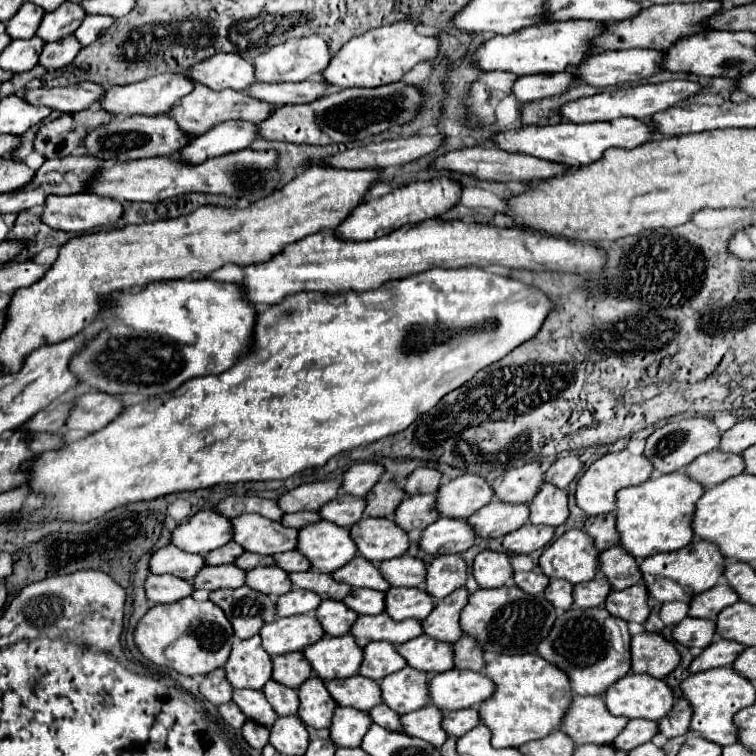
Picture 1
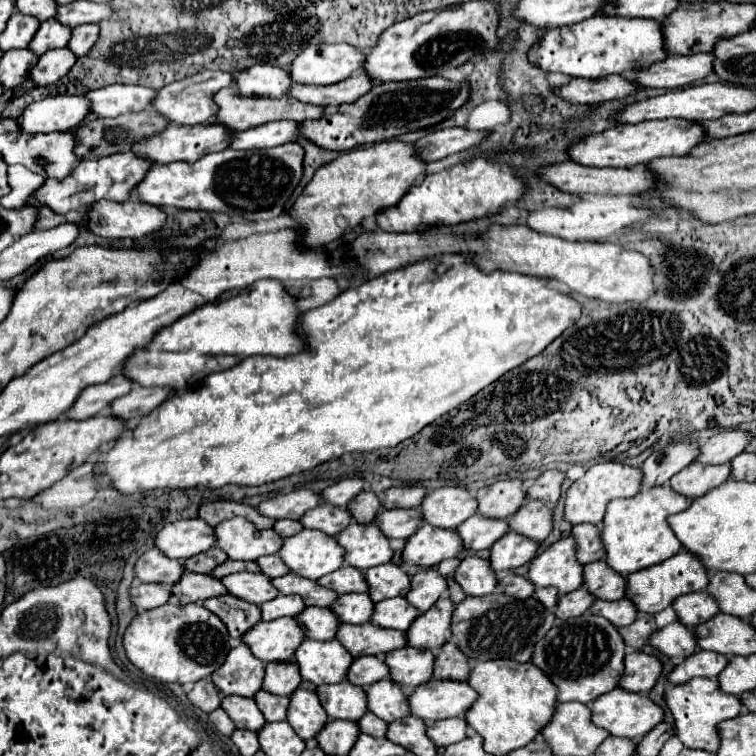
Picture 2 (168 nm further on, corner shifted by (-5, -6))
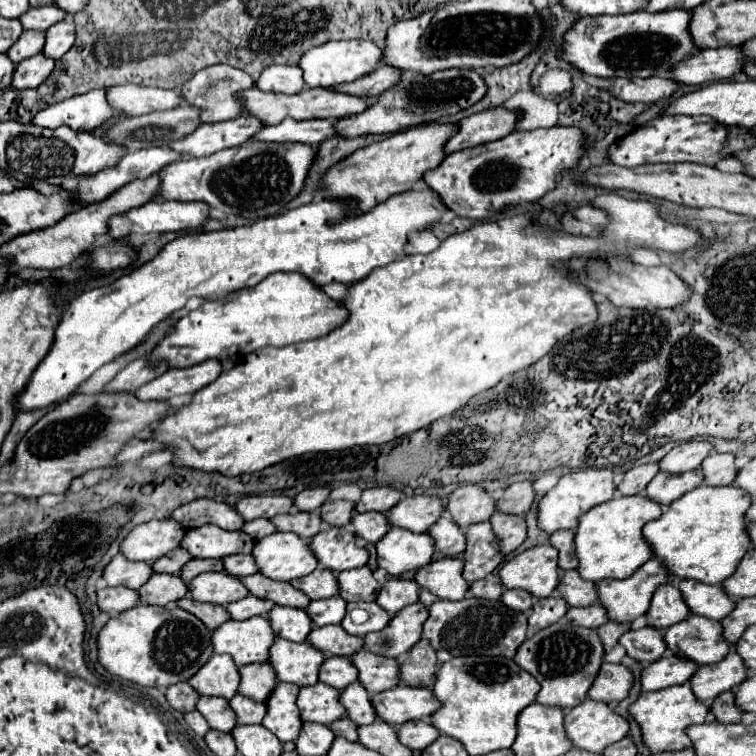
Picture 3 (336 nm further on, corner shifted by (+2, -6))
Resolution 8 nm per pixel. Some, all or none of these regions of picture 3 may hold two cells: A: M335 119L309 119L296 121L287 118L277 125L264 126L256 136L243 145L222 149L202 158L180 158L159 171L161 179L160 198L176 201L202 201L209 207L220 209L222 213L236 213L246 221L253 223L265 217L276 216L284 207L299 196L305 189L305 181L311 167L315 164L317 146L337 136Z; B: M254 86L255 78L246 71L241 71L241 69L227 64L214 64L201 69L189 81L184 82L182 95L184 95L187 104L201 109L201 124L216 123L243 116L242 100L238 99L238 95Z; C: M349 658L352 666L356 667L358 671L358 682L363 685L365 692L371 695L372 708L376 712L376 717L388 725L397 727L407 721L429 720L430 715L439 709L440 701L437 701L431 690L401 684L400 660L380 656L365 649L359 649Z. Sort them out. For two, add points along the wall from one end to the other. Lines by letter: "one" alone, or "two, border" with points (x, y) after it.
A: two, border (252, 138), (280, 142), (297, 141), (311, 144), (315, 147)
B: one
C: two, border (400, 684), (385, 690), (371, 695)

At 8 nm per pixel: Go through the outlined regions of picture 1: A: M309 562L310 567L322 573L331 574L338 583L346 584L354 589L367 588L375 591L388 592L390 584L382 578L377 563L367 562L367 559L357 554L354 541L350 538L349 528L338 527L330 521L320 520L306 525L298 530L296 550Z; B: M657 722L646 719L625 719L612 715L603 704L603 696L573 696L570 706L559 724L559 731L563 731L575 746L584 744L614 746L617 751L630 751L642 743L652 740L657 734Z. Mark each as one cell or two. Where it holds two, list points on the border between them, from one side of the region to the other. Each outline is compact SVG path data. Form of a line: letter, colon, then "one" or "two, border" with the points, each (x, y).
A: two, border (356, 553), (342, 566), (330, 573)
B: two, border (628, 719), (619, 731), (611, 743)

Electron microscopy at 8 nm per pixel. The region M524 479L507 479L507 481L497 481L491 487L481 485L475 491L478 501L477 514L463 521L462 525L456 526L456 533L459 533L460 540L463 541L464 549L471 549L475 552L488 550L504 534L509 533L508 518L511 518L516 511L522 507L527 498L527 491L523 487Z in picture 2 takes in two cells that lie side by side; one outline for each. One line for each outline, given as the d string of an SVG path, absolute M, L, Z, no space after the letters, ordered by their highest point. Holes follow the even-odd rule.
M507 479L497 481L491 487L481 485L475 491L478 512L487 518L511 518L528 500L528 489L523 487L523 481L524 479Z
M479 512L456 526L464 549L475 552L490 549L509 530L508 519L487 518Z

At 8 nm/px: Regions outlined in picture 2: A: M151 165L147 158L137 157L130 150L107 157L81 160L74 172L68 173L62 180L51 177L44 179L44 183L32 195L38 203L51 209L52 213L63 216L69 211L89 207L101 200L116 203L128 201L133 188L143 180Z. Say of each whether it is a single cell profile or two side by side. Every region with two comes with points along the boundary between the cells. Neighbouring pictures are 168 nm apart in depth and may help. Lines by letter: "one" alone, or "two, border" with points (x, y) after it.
A: one

